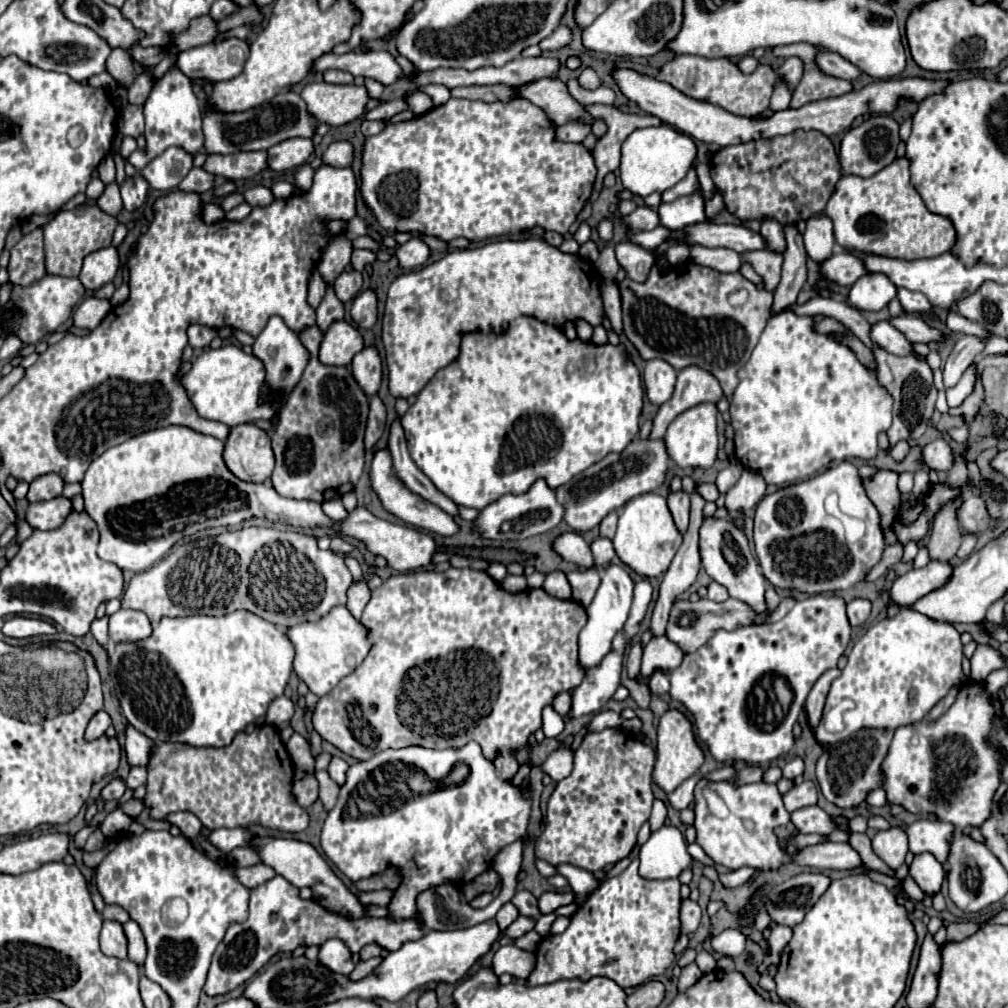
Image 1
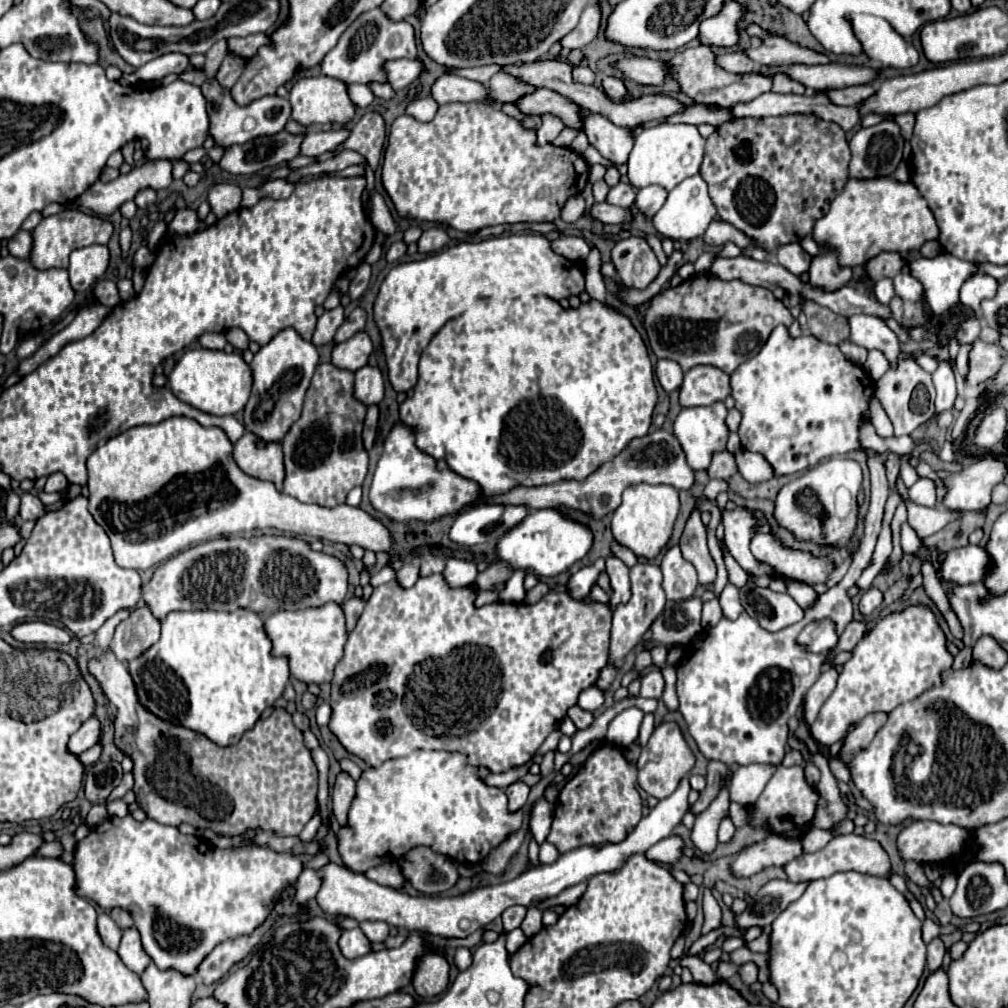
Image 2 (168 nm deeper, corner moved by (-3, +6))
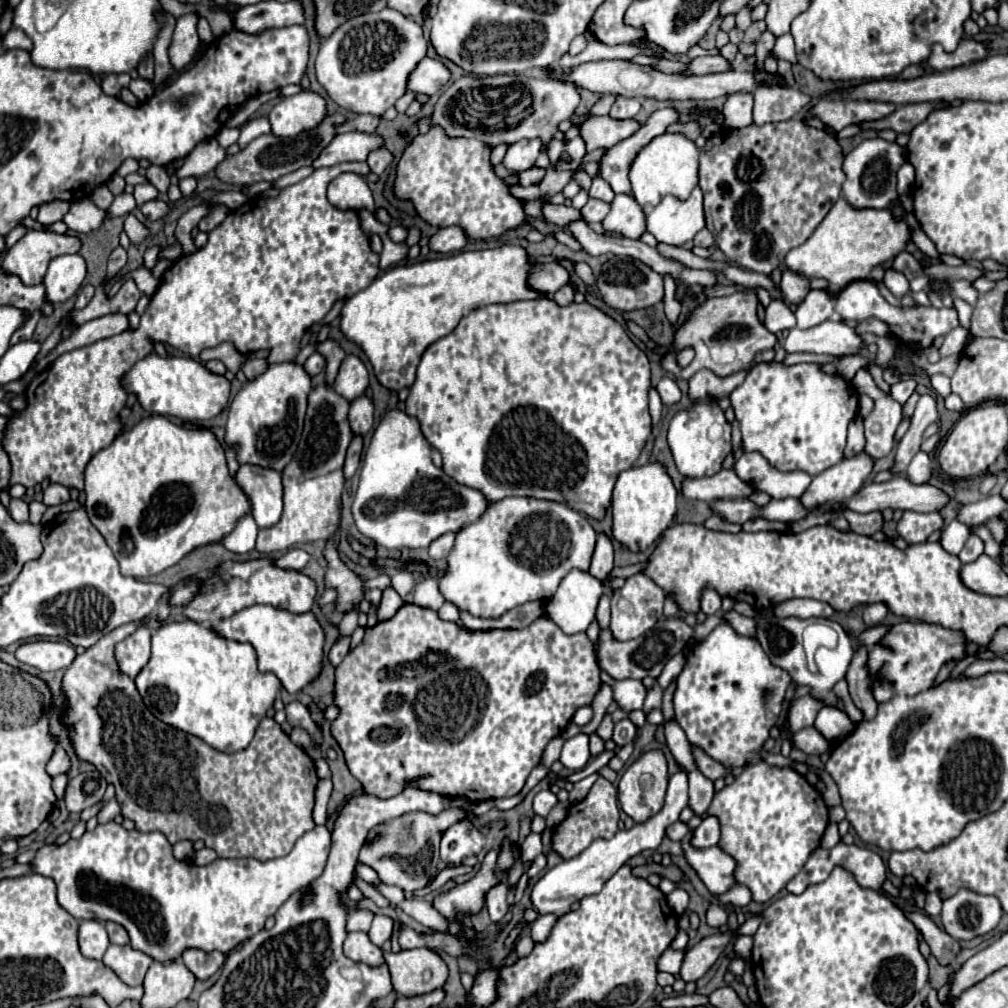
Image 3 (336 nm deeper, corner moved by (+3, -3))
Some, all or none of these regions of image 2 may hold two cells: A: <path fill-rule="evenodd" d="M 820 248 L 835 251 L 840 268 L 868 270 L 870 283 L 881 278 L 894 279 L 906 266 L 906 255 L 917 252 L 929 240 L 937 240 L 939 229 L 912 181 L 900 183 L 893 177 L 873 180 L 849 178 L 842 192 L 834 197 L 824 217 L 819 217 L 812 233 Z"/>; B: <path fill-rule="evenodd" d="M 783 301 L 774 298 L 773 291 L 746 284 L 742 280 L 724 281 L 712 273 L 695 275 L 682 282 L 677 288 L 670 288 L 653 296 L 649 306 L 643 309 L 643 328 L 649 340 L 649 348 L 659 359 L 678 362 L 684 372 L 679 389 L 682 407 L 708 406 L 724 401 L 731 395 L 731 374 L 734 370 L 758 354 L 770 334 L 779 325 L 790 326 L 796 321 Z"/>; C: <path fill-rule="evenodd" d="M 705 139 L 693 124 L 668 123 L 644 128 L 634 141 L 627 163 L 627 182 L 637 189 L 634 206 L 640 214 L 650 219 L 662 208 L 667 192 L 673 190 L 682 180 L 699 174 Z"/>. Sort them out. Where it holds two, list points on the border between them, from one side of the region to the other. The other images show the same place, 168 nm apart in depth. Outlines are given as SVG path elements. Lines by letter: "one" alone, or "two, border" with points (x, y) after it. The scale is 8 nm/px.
A: two, border (905, 255), (897, 251), (882, 251), (872, 257), (863, 268)
B: two, border (684, 373), (694, 365), (708, 364), (715, 365), (730, 375)
C: two, border (637, 189), (645, 185), (657, 184), (666, 193)

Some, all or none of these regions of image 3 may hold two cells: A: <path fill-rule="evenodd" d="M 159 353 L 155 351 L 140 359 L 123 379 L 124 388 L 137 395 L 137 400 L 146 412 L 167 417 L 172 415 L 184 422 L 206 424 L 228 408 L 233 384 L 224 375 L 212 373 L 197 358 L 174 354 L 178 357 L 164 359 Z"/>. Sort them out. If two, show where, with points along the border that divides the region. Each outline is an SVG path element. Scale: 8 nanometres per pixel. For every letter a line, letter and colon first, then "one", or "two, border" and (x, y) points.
A: one

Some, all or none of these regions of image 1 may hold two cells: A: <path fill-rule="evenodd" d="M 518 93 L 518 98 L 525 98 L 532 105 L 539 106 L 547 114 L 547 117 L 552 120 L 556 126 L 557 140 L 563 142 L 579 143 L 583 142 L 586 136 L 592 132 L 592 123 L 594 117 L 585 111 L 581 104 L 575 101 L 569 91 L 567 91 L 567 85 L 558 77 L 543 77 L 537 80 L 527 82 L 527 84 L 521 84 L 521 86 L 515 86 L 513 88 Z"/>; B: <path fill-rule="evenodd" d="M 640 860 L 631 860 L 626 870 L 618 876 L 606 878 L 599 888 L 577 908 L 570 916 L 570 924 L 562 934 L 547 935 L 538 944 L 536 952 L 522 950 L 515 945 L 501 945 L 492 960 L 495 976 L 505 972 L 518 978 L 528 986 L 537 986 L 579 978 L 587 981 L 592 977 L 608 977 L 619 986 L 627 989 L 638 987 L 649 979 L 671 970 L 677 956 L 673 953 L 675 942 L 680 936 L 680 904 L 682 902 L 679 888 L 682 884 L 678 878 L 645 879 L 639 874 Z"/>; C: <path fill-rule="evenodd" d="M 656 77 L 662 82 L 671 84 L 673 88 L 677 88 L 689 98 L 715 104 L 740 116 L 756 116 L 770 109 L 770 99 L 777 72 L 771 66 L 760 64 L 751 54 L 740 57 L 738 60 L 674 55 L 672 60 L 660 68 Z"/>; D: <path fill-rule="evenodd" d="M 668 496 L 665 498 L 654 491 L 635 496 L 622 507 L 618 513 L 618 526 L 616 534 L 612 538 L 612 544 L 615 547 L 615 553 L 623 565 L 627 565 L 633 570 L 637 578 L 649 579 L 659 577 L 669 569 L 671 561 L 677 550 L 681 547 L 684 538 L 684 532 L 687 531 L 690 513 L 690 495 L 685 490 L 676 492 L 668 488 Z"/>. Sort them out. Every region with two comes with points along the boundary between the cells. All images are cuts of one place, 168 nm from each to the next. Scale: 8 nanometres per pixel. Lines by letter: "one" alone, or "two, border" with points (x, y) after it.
A: two, border (591, 123), (576, 119), (566, 121), (556, 127)
B: two, border (535, 953), (534, 967), (523, 981)
C: two, border (737, 60), (736, 64), (745, 73), (750, 73), (760, 64)
D: two, border (666, 498), (666, 507), (671, 514), (672, 520), (683, 533)

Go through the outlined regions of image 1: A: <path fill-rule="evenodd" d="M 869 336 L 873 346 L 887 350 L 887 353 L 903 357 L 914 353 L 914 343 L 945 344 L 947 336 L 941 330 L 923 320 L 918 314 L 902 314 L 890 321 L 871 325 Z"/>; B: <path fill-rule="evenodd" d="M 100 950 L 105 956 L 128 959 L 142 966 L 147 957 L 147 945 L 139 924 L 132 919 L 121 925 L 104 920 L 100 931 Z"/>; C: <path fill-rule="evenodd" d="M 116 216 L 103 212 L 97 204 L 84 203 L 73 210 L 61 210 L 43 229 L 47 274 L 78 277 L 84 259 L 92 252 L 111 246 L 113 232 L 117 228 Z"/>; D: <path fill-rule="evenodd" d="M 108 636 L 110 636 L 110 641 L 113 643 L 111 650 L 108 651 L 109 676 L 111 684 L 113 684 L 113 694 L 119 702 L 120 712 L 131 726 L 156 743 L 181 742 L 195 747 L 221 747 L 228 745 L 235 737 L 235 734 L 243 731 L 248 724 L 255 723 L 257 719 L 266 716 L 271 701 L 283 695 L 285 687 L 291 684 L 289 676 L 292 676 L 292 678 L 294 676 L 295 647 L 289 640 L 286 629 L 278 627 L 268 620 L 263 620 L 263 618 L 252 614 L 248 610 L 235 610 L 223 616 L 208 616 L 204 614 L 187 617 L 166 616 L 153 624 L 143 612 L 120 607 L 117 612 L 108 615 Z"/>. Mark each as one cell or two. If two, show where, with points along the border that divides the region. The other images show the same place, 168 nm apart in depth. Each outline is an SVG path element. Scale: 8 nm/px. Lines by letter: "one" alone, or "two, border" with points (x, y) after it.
A: two, border (890, 321), (909, 340), (914, 342)
B: two, border (122, 925), (127, 941), (128, 958)
C: one
D: two, border (153, 624), (151, 632), (143, 639), (136, 642), (119, 641), (113, 644)

